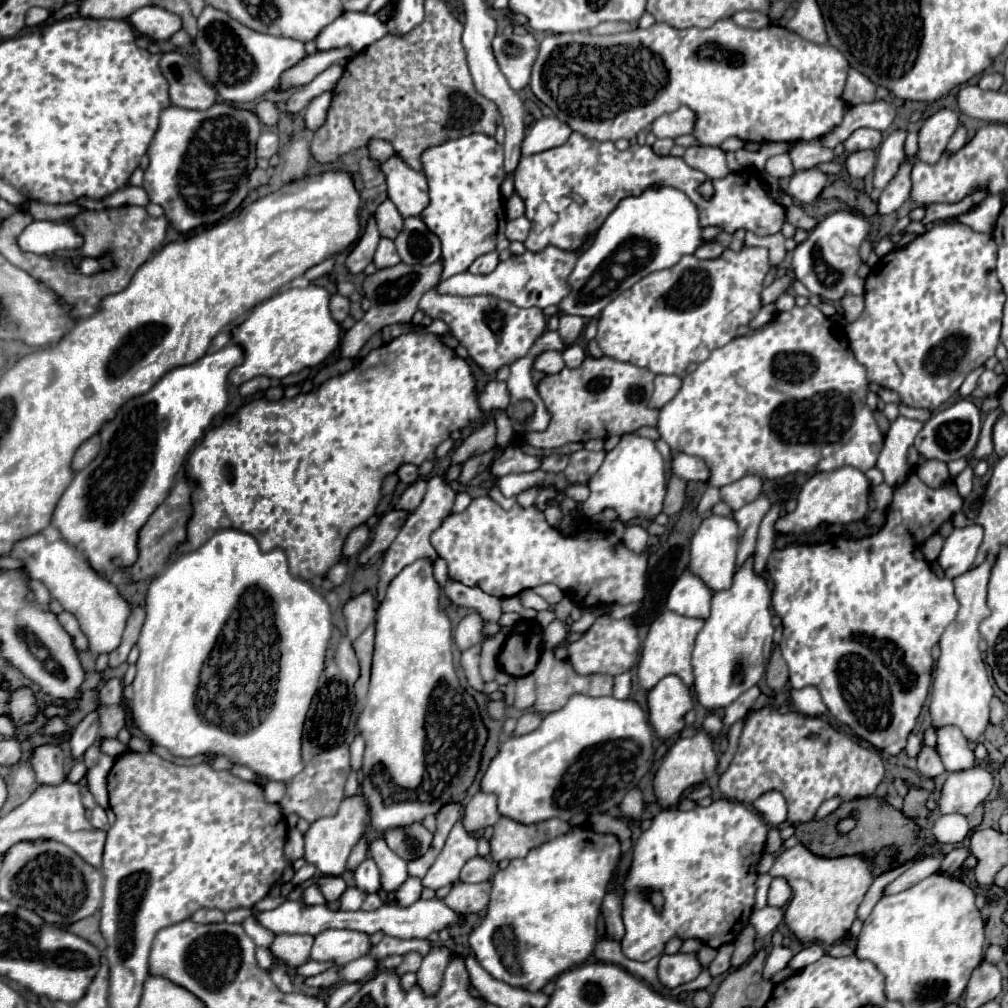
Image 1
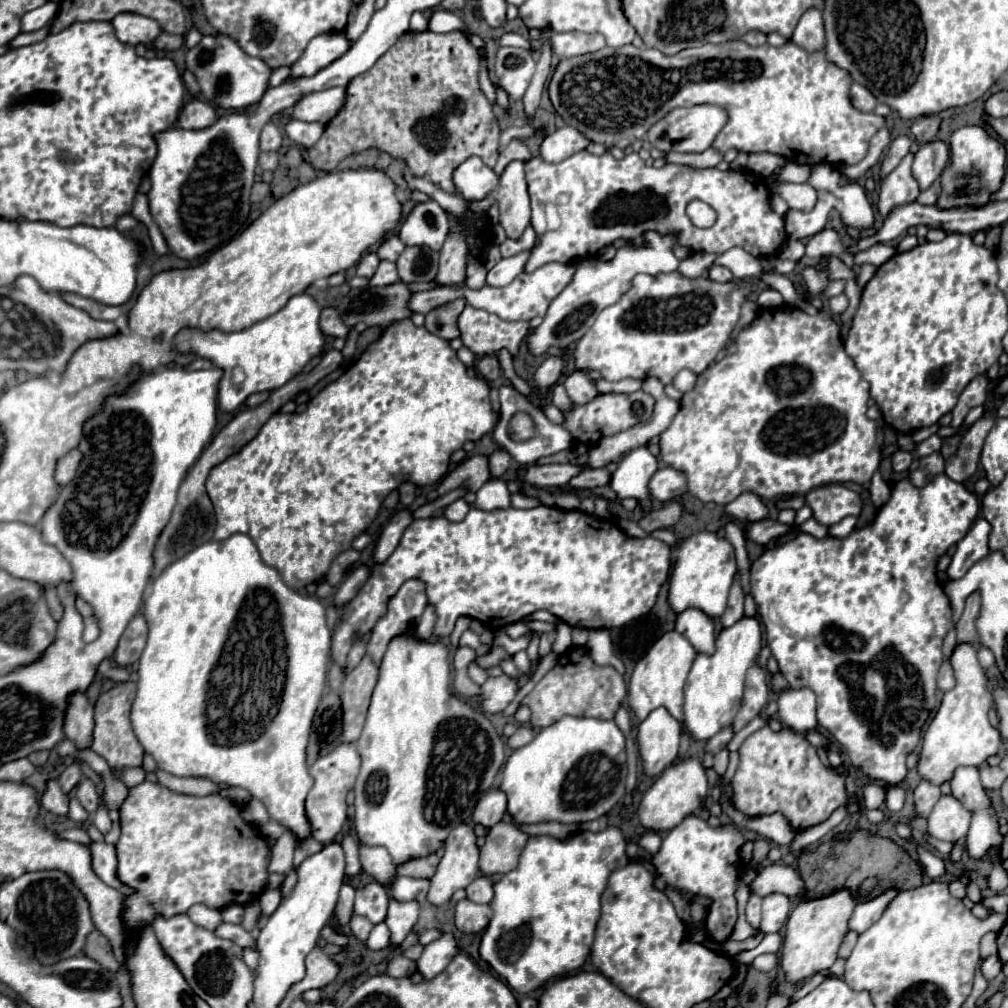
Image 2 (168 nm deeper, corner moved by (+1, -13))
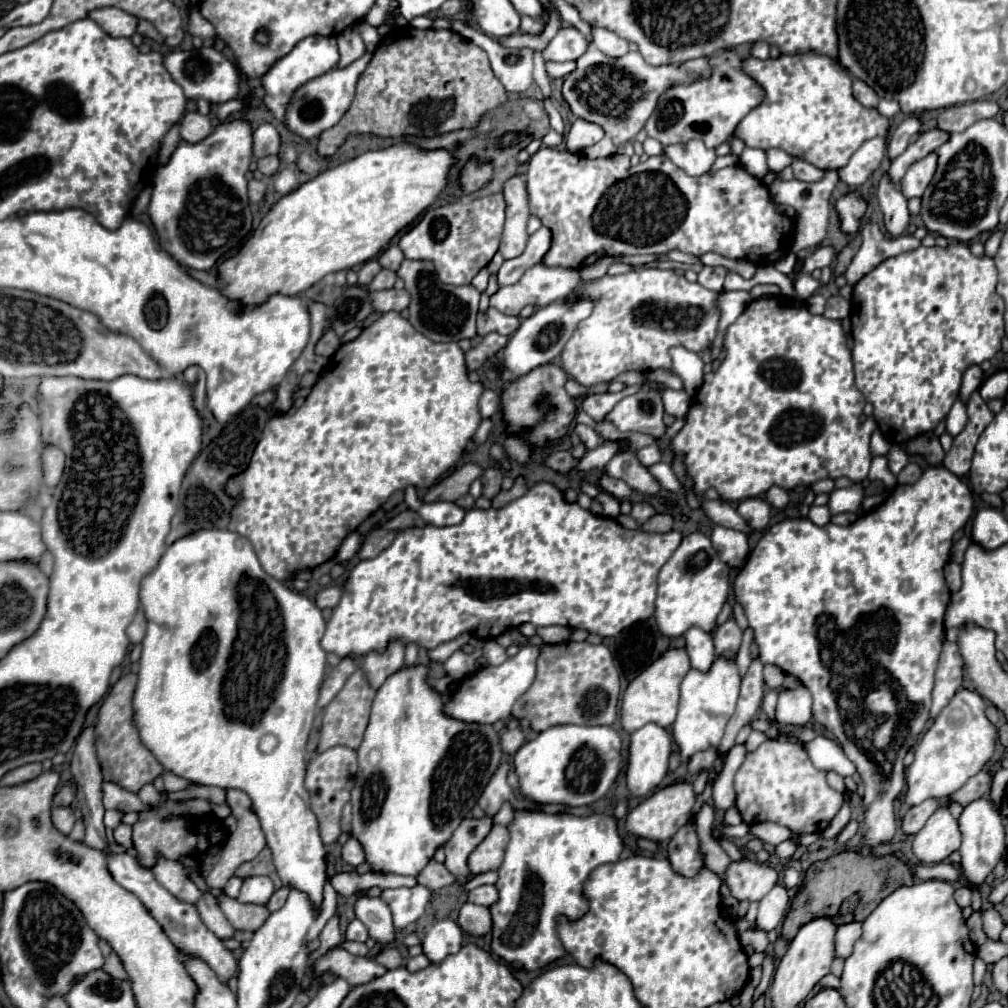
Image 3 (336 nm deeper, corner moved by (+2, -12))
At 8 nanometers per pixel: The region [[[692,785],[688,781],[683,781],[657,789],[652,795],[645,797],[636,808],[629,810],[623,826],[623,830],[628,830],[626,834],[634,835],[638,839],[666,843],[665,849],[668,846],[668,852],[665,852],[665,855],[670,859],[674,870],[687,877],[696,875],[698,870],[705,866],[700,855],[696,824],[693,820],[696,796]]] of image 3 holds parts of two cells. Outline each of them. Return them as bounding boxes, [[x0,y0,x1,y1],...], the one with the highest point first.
[[623,781,696,844],[665,819,705,877]]

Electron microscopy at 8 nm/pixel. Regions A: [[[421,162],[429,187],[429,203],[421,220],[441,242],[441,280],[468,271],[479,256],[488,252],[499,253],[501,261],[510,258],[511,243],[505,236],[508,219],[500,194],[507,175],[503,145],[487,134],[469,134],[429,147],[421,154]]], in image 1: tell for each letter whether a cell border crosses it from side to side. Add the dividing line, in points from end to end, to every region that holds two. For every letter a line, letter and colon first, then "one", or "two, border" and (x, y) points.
A: one

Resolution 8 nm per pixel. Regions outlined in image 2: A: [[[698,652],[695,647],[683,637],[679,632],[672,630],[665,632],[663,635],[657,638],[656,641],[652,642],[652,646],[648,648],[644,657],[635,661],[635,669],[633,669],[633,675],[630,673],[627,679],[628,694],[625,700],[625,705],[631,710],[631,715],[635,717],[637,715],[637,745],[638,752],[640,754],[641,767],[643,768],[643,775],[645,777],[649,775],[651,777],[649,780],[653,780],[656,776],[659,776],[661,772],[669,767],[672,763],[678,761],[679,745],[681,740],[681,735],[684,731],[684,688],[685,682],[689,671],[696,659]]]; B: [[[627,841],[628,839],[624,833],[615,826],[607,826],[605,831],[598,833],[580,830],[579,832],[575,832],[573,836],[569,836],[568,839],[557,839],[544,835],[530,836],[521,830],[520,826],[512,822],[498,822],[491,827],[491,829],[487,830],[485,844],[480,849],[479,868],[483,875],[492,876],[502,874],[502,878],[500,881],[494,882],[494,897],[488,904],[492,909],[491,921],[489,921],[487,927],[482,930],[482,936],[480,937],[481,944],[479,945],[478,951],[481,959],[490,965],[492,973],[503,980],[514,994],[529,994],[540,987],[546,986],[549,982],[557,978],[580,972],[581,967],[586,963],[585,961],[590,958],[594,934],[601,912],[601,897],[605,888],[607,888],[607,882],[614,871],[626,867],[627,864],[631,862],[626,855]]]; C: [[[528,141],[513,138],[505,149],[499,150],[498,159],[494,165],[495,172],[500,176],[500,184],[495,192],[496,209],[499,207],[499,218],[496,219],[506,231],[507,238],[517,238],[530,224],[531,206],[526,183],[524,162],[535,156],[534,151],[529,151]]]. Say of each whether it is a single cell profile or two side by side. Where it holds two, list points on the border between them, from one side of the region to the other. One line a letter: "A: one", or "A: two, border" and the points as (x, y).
A: two, border (638, 721), (642, 720), (655, 707), (661, 705), (682, 723)
B: two, border (530, 836), (522, 848), (516, 867), (502, 874)
C: two, border (523, 162), (519, 159), (511, 160), (501, 171), (500, 176)

